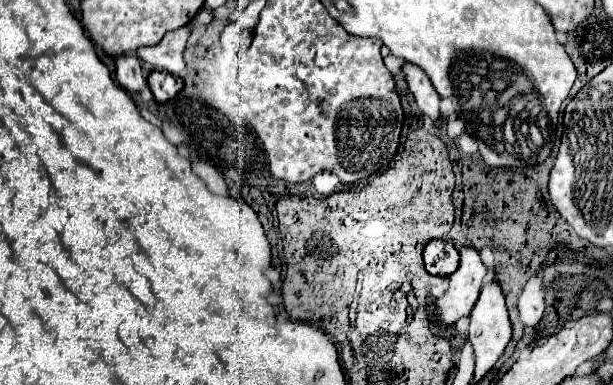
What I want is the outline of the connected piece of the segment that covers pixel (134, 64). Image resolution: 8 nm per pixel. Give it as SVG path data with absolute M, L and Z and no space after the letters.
M119 56L115 60L115 78L127 92L141 92L147 86L141 70L141 60L135 56Z

